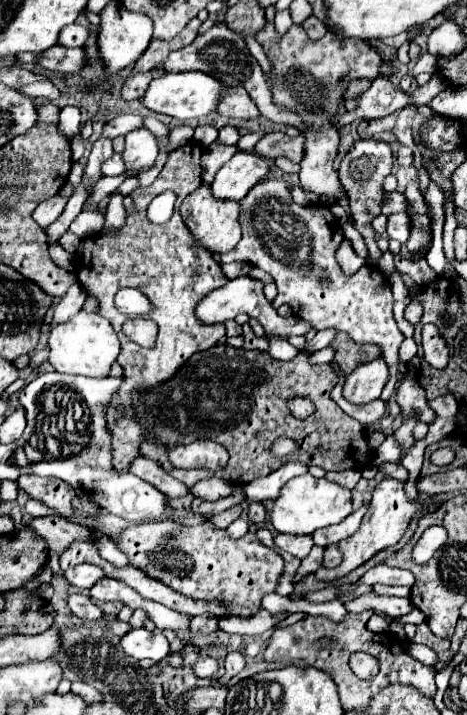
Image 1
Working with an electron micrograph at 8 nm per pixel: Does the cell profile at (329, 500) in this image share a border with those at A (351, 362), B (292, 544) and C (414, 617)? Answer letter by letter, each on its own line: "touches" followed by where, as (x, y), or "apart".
A: apart
B: touches (295, 534)
C: apart

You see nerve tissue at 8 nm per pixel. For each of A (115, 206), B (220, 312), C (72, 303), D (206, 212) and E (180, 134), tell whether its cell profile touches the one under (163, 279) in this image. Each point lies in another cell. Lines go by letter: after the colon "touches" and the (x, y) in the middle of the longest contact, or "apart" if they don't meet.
A: touches (117, 227)
B: touches (202, 299)
C: touches (83, 287)
D: touches (187, 225)
E: touches (179, 147)

